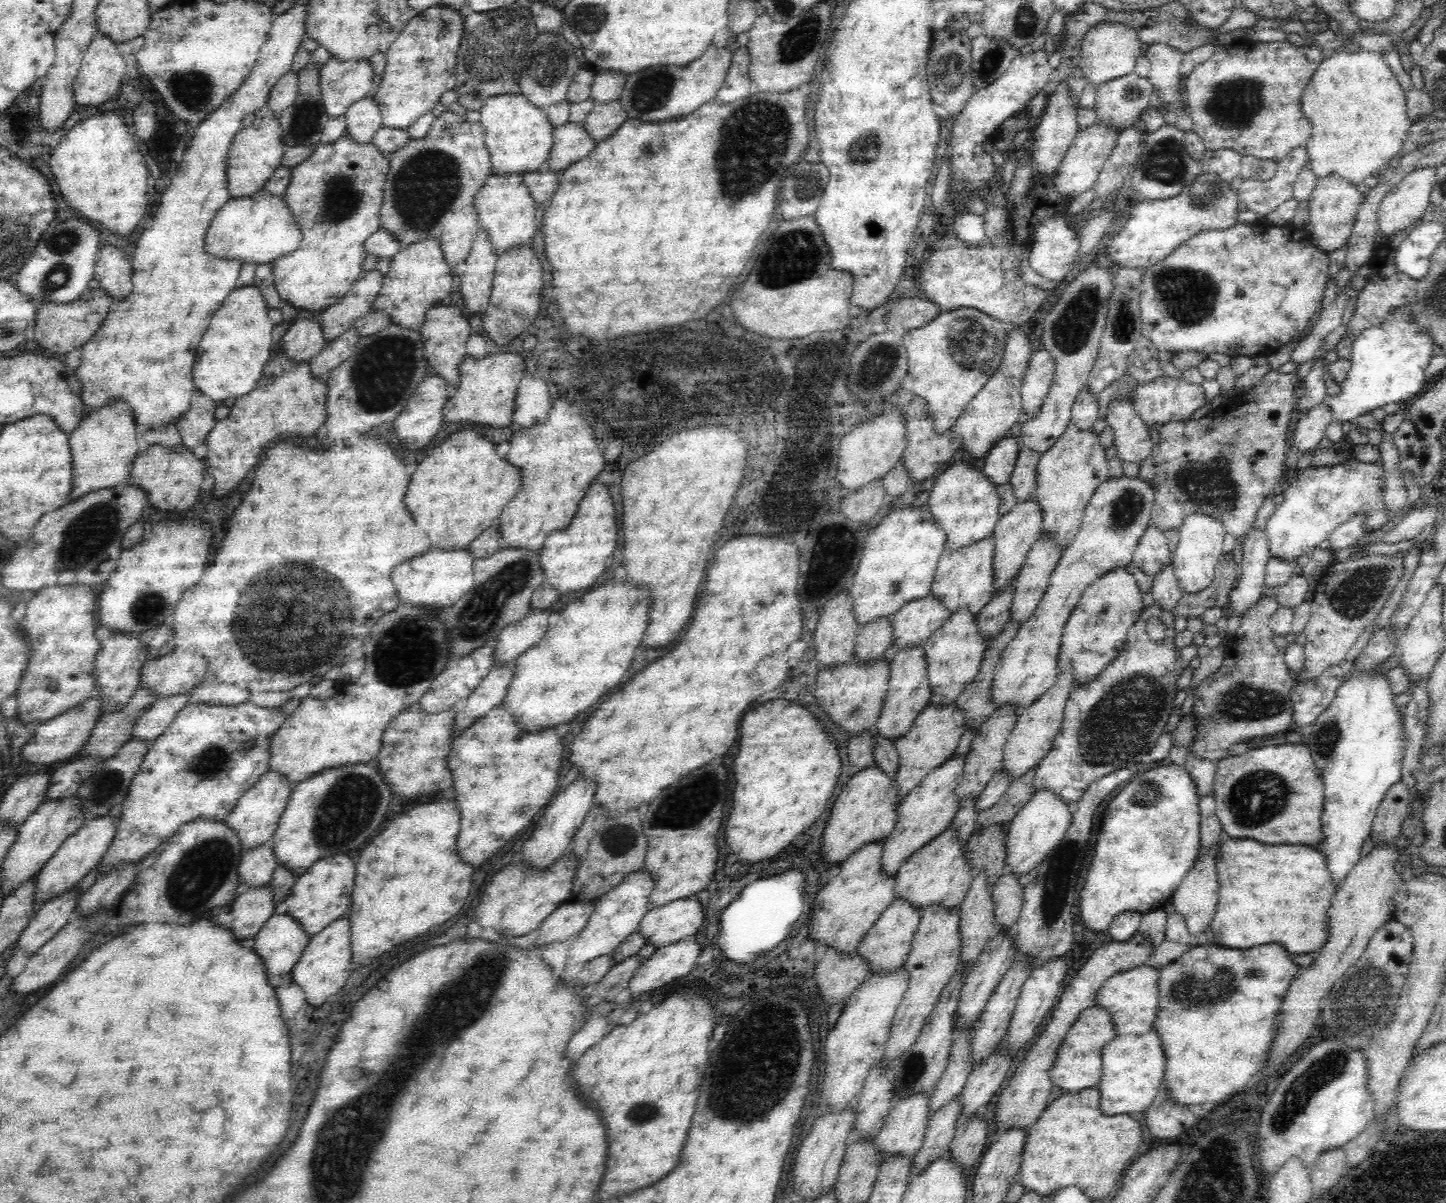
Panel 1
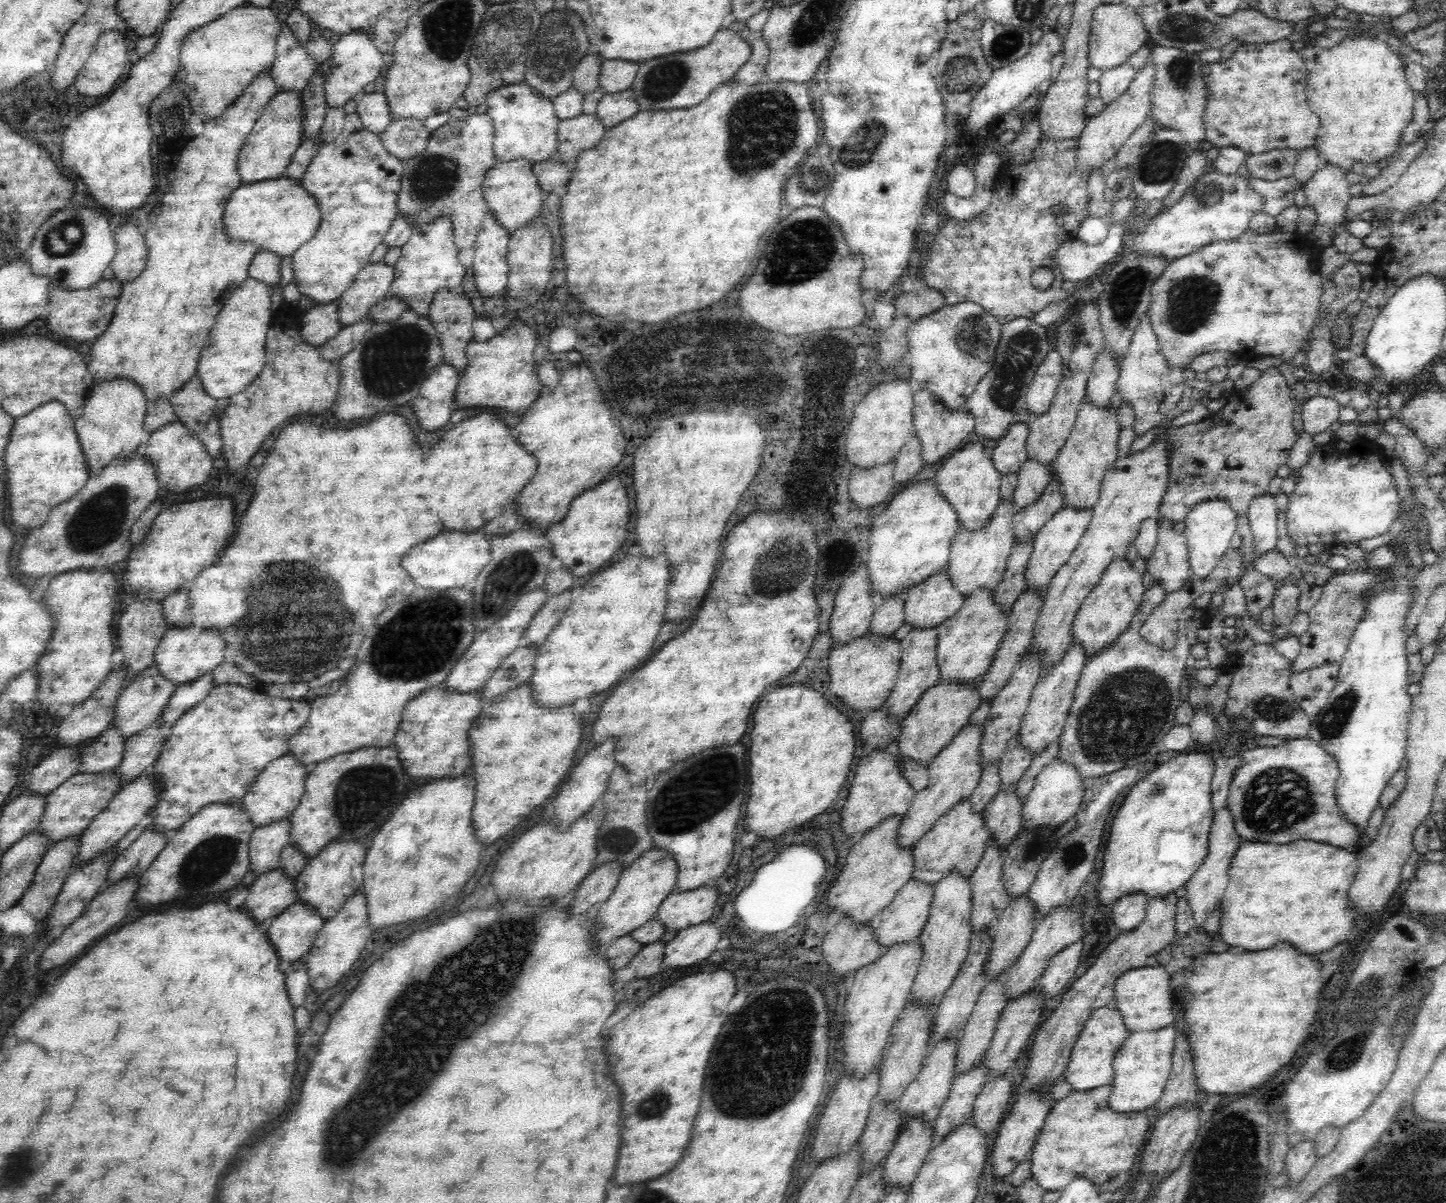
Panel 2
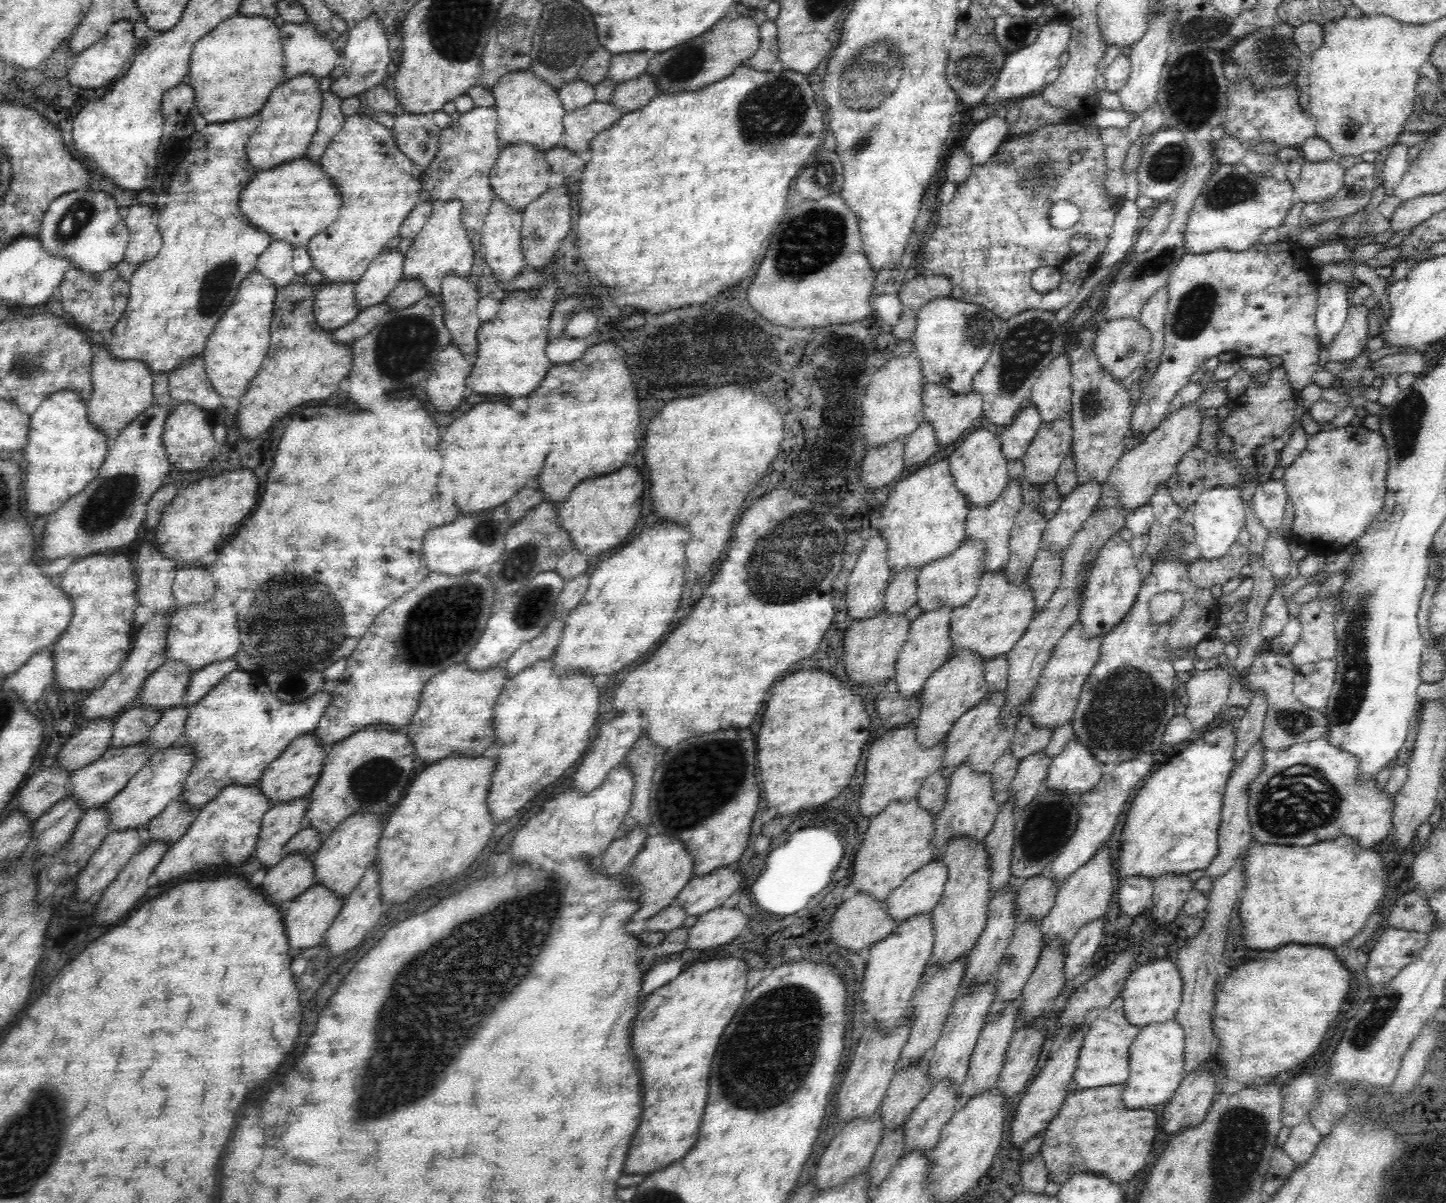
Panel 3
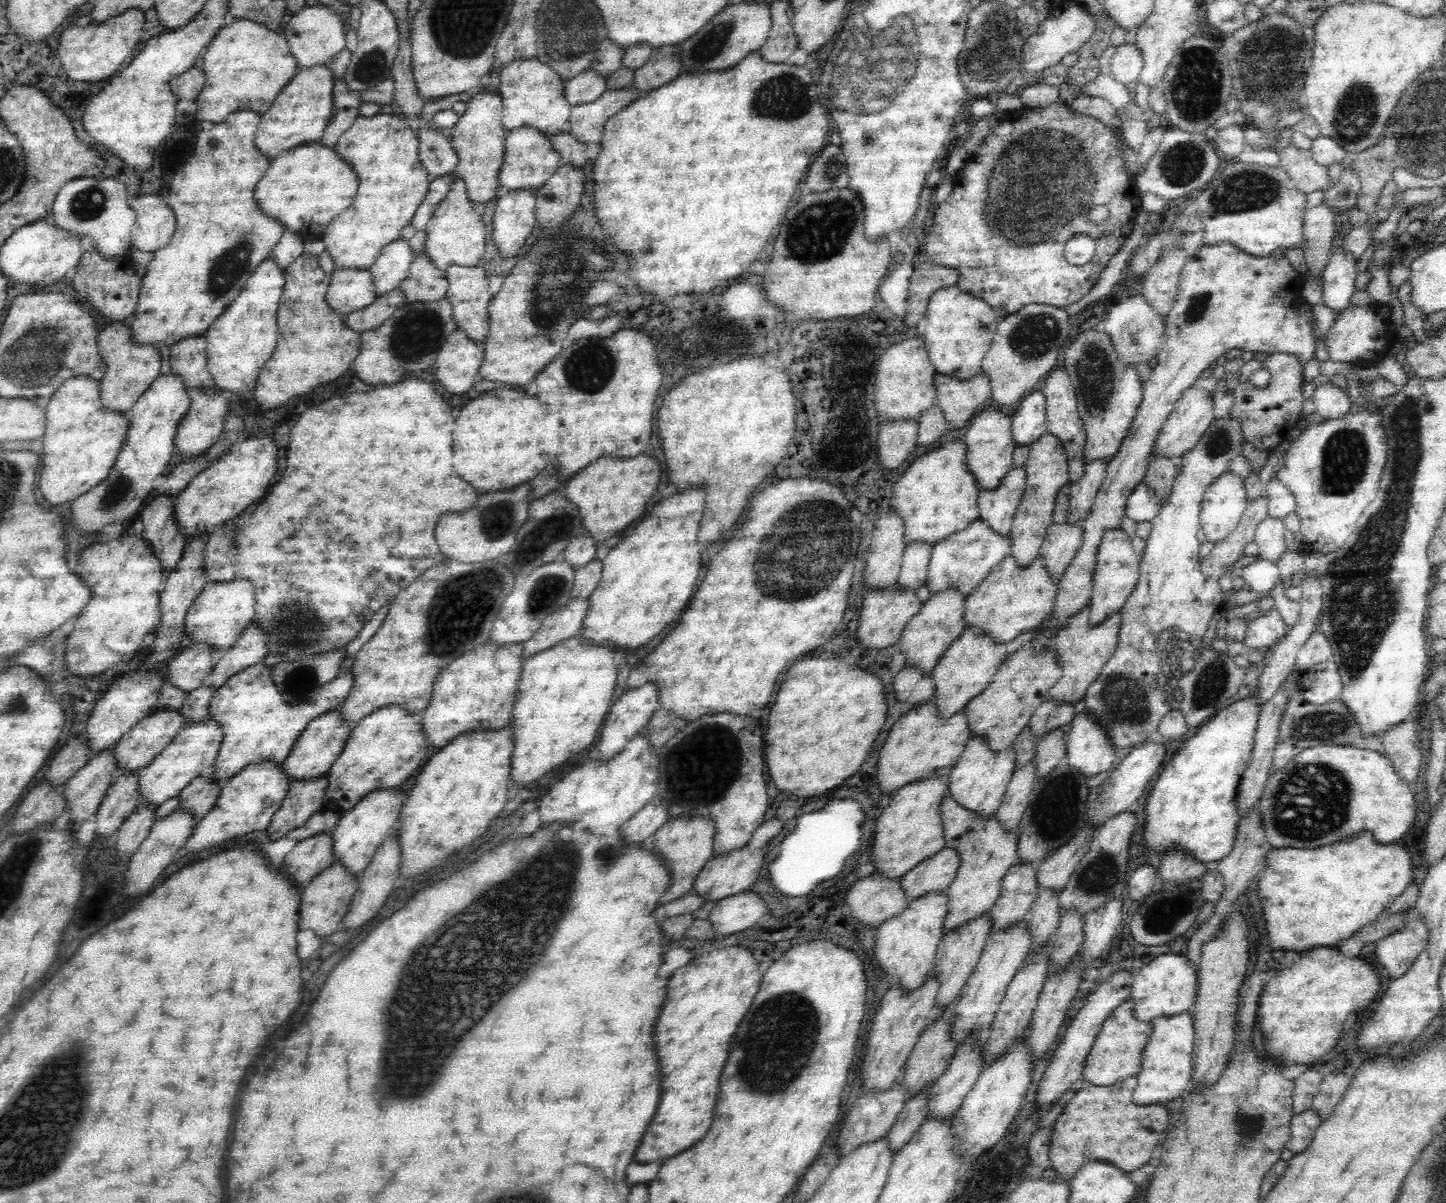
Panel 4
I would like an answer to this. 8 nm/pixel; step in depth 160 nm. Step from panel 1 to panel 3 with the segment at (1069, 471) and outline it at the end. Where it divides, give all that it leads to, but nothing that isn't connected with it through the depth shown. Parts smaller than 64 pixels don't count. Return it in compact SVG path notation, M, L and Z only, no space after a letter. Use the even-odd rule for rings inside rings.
M1094 344L1084 352L1070 347L1065 353L1071 364L1071 448L1077 483L1080 485L1095 479L1103 486L1113 466L1126 452L1125 442L1134 408L1130 402L1130 391L1121 383L1122 380L1108 377L1107 370L1099 363Z

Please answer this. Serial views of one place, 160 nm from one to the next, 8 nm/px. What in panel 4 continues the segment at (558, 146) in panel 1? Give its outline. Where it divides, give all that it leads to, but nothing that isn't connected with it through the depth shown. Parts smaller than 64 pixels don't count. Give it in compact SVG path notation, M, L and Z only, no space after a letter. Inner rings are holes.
M632 85L603 93L590 104L573 106L569 116L567 130L586 145L601 142L605 122L639 98Z

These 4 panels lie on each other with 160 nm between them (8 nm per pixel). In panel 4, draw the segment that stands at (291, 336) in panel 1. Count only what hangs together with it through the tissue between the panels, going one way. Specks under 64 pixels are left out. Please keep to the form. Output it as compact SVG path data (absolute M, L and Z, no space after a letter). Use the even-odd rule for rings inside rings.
M335 268L325 294L330 308L338 314L350 314L377 299L370 269Z

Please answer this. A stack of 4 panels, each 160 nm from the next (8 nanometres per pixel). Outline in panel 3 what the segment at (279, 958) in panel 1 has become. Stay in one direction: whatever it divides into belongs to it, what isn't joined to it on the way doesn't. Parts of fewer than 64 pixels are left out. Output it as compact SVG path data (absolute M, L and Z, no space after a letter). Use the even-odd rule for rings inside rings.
M319 883L308 887L302 894L299 894L293 901L284 907L285 934L288 936L290 948L312 948L319 945L324 938L324 932L332 927L333 920L338 916L339 910L343 907L344 898L333 894L329 888Z

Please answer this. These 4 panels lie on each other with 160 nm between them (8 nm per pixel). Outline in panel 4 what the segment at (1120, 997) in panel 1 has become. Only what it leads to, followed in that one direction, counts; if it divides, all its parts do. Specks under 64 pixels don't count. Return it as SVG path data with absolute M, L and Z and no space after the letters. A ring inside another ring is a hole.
M1162 954L1133 974L1133 1015L1147 1023L1158 1016L1188 1012L1195 1004L1199 984L1198 969L1184 955Z

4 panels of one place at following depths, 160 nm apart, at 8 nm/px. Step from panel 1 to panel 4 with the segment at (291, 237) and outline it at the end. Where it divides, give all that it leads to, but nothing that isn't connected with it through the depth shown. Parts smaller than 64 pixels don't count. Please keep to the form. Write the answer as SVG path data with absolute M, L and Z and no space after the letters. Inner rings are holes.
M321 139L280 152L256 185L254 198L259 209L297 234L306 244L320 240L328 224L355 199L359 179L350 163L324 146Z

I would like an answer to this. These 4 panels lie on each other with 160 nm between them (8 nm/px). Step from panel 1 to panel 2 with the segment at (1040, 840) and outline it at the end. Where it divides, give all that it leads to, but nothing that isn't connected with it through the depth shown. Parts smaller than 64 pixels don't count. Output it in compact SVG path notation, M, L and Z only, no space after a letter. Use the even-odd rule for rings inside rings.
M1058 758L1045 765L1036 776L1031 791L1025 797L1022 809L1022 818L1026 828L1038 826L1060 827L1062 822L1072 818L1077 813L1078 807L1085 795L1085 788L1089 781L1082 780L1080 773L1071 764Z

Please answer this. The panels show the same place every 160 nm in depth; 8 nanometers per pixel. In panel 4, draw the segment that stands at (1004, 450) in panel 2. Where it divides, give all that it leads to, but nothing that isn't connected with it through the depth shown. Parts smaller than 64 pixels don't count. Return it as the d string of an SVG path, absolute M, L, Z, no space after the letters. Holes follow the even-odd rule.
M1042 390L1028 394L1018 404L1013 420L1012 434L1016 445L1032 445L1047 432L1045 421L1047 402Z

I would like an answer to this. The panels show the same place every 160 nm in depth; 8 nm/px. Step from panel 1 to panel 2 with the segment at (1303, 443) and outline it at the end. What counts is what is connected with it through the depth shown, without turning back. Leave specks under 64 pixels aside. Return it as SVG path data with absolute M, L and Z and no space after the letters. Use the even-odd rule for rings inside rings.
M1317 394L1315 397L1308 398L1301 405L1303 430L1317 439L1325 436L1332 422L1338 420L1338 413L1341 409L1342 407L1336 403L1336 400L1329 397Z

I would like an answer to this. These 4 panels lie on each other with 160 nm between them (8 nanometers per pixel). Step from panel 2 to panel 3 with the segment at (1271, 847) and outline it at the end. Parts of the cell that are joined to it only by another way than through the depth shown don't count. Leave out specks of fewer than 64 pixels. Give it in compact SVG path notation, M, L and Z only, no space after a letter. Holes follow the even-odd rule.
M1349 837L1312 844L1312 846L1284 846L1260 844L1252 841L1243 858L1246 894L1240 900L1238 914L1244 926L1244 942L1248 948L1272 951L1280 944L1321 946L1338 950L1357 936L1378 902L1387 893L1392 868L1387 868L1376 848L1362 848Z

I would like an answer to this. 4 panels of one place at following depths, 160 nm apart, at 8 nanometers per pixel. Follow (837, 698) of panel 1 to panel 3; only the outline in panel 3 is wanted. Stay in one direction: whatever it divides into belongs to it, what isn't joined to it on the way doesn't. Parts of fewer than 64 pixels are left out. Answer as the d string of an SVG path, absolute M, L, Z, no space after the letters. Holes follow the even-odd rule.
M883 609L871 619L852 622L846 629L844 638L844 660L846 660L846 674L854 686L883 686L895 678L896 656L908 636L912 620L906 613L890 614Z

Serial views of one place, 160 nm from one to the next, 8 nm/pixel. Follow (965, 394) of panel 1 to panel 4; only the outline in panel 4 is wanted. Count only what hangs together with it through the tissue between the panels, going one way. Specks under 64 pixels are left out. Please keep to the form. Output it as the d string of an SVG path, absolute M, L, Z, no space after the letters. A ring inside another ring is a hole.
M957 284L940 288L929 298L924 344L933 366L941 375L968 380L981 372L983 358L991 347L996 329L995 309L984 300L962 292Z

